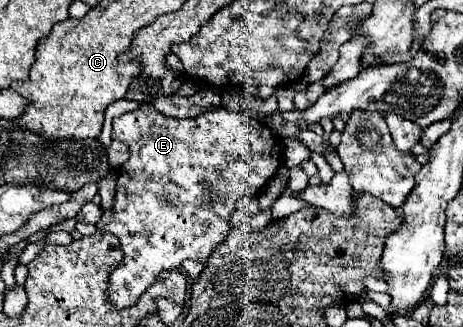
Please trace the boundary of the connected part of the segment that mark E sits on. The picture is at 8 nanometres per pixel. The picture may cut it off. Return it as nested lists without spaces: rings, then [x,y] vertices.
[[[143,102],[137,110],[131,110],[131,112],[125,112],[117,118],[113,118],[113,138],[127,144],[129,150],[131,150],[131,156],[129,160],[121,166],[119,170],[119,178],[117,178],[117,194],[115,194],[115,204],[111,210],[105,210],[103,218],[97,222],[97,228],[103,232],[111,232],[119,238],[121,242],[121,250],[125,252],[123,256],[123,262],[109,274],[109,288],[107,288],[107,300],[111,304],[115,304],[117,308],[129,308],[135,304],[135,300],[139,300],[139,296],[147,290],[147,286],[155,284],[161,276],[161,272],[165,270],[175,270],[181,266],[181,262],[185,258],[191,258],[191,260],[199,260],[199,262],[207,262],[207,256],[227,238],[229,234],[229,218],[231,214],[235,212],[235,202],[237,198],[241,196],[257,196],[265,190],[267,182],[277,174],[279,166],[281,166],[281,140],[278,141],[275,132],[269,128],[263,122],[259,122],[257,118],[253,116],[247,116],[245,112],[233,112],[233,110],[227,110],[227,108],[217,108],[217,110],[207,110],[207,112],[201,112],[199,116],[195,118],[169,118],[169,116],[163,116],[161,112],[157,112],[153,108],[153,104],[149,102]]]

